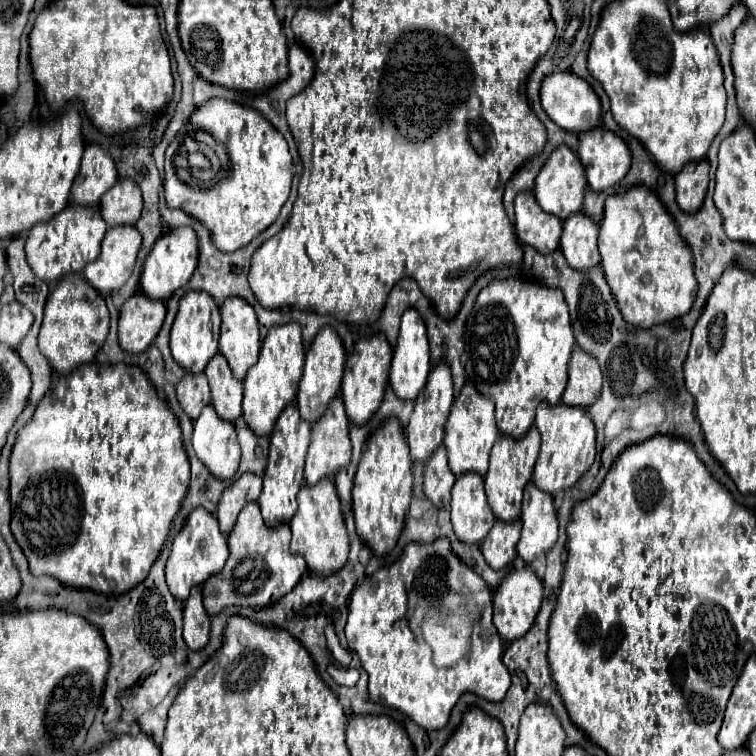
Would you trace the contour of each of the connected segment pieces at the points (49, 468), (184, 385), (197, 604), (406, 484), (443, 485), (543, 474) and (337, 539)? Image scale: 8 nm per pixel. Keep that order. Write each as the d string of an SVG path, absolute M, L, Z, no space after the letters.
M83 364L75 368L71 374L59 378L57 386L49 390L43 398L43 402L37 406L31 422L19 430L17 442L13 446L11 454L11 530L15 534L17 544L21 546L23 554L29 560L31 574L39 576L51 576L59 580L65 586L91 590L95 594L107 594L107 596L121 596L127 590L133 590L143 578L147 578L149 568L153 566L155 558L161 552L163 542L167 540L167 534L171 530L171 522L189 490L189 458L185 454L183 442L181 442L181 428L177 422L177 416L171 412L167 402L157 394L157 390L149 384L145 372L137 366L129 364Z
M185 374L177 384L177 400L191 420L199 418L201 410L211 402L209 382L205 374Z
M193 588L183 610L183 638L191 650L207 646L211 634L211 618L203 608L201 588Z
M389 418L367 440L353 482L353 514L357 534L373 550L373 554L383 556L395 548L405 526L405 514L409 510L411 494L413 474L407 438L403 434L401 422L397 418Z
M441 446L439 450L433 452L433 456L425 464L425 482L423 482L425 496L437 508L447 508L453 484L455 484L455 474L449 470L447 454L445 448Z
M547 402L537 406L535 426L541 434L541 450L533 470L533 482L539 490L555 494L571 488L595 460L595 426L583 408L571 408L565 404L549 406Z
M323 478L323 482L319 482L313 488L309 486L301 488L301 492L297 494L297 502L299 502L299 508L289 522L293 532L291 550L305 558L309 572L315 576L327 576L341 570L349 554L349 536L345 530L341 504L333 482L329 478Z

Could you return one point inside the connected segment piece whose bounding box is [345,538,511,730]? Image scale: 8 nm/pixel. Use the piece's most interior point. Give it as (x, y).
(402, 675)

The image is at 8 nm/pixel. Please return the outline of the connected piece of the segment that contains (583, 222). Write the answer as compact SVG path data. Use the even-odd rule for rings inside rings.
M575 214L565 220L561 234L561 252L575 270L591 270L599 264L597 250L599 226L587 214Z

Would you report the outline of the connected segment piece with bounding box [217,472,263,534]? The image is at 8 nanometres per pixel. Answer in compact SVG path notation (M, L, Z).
M255 474L239 476L221 496L217 508L217 520L221 524L221 532L229 534L237 522L239 512L247 502L257 502L261 494L261 478Z

